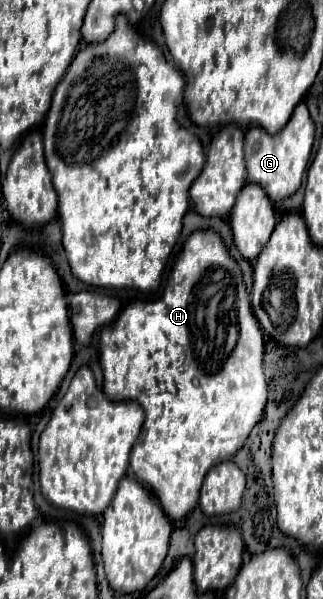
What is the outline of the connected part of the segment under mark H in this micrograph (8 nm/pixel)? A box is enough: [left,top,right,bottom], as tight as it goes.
[99,230,267,520]

